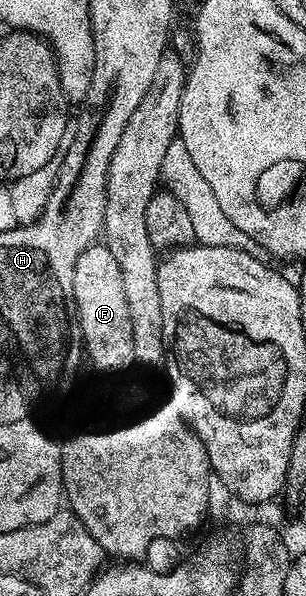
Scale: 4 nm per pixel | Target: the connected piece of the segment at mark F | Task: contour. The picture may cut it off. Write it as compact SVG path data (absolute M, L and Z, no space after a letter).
M95 242L91 244L84 250L84 254L80 254L80 258L76 258L76 270L72 270L72 294L78 311L78 325L82 331L85 359L91 360L102 372L118 372L121 368L128 367L129 364L133 365L135 359L132 354L132 314L128 314L128 302L124 299L124 278L120 278L120 265L116 262L116 258L112 258L112 250L108 250L105 243Z

